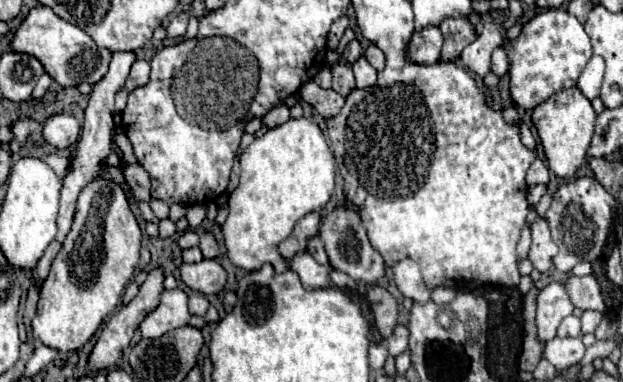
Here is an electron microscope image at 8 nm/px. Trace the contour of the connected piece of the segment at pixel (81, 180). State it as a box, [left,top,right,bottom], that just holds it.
[34,52,138,282]

